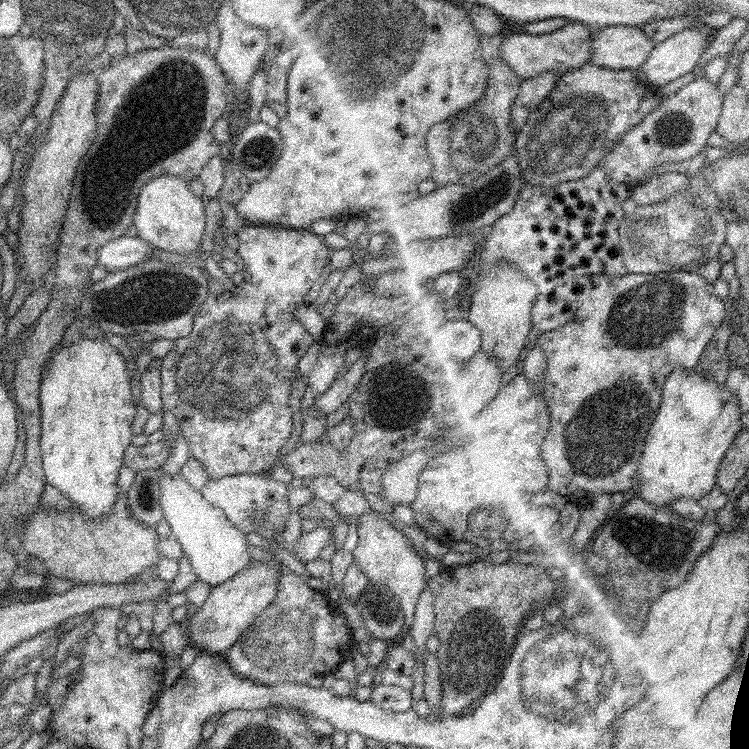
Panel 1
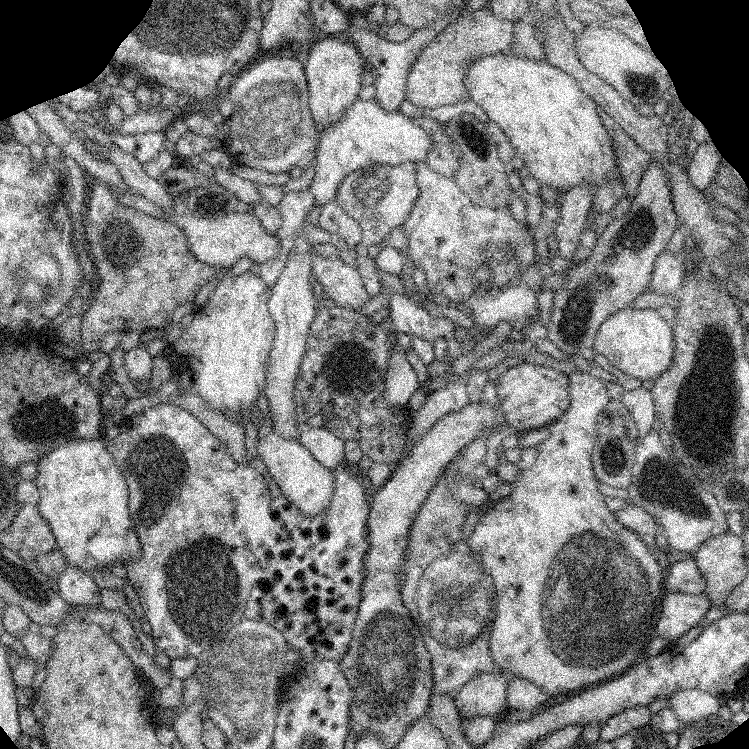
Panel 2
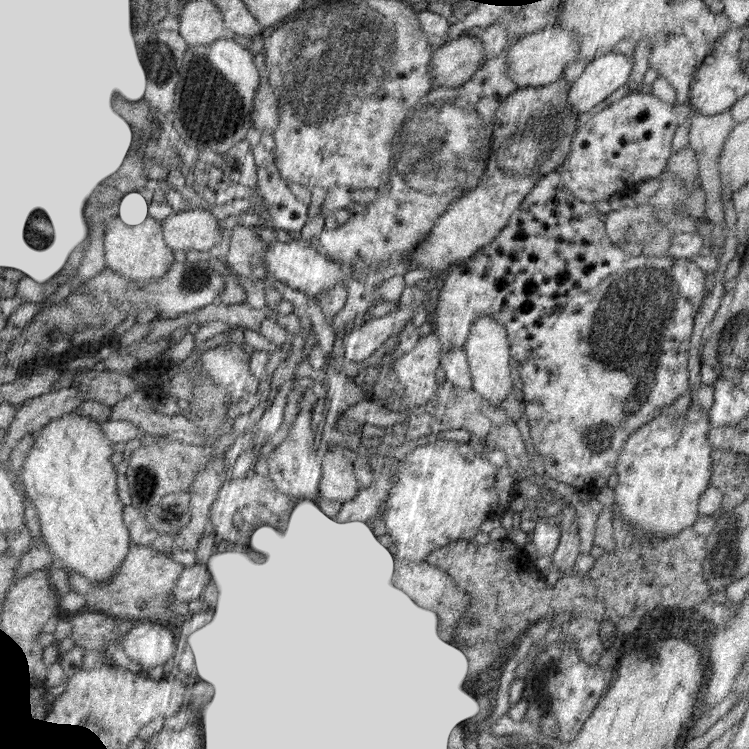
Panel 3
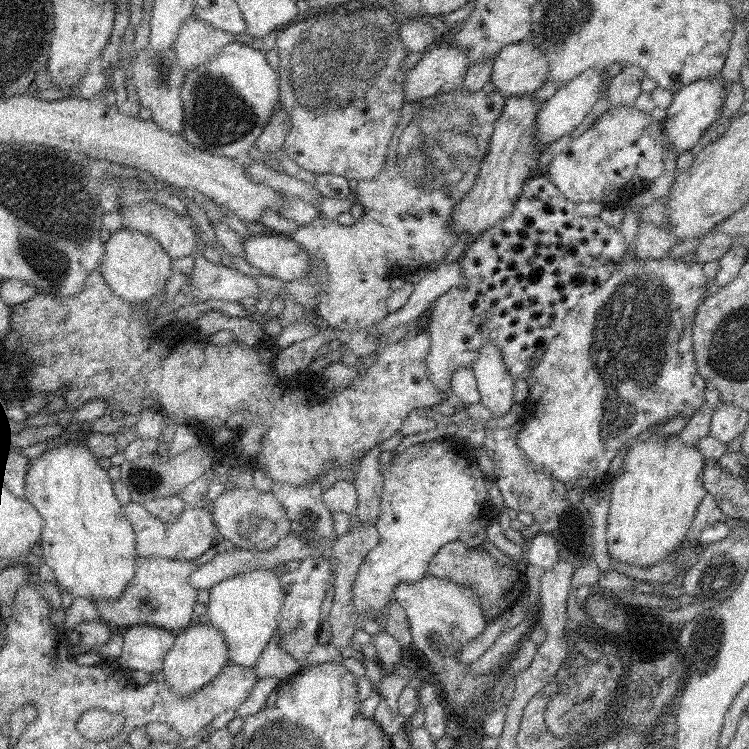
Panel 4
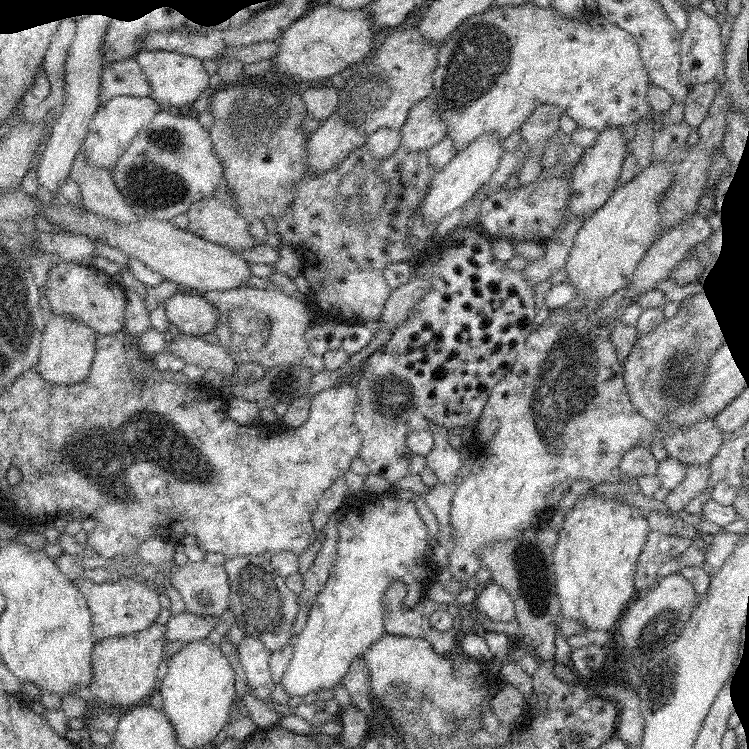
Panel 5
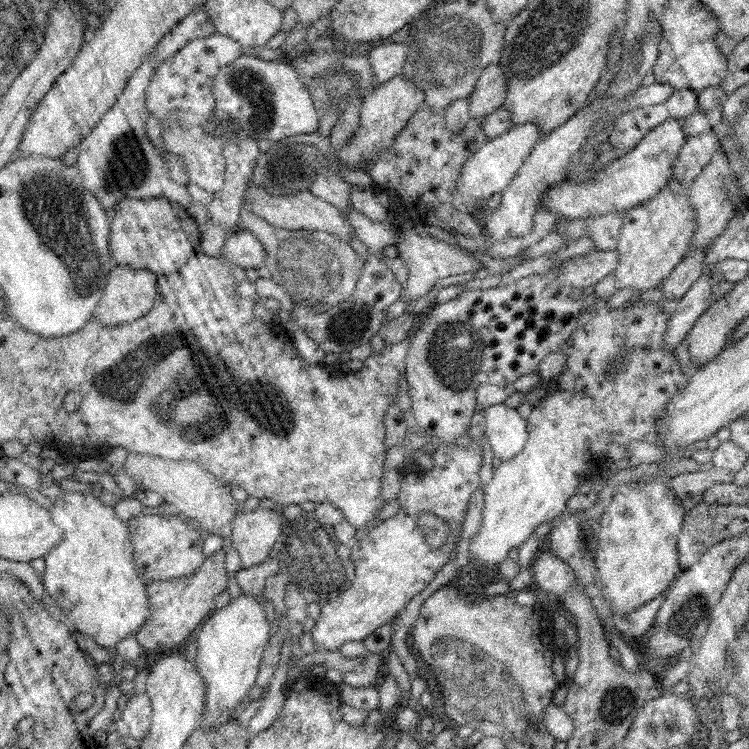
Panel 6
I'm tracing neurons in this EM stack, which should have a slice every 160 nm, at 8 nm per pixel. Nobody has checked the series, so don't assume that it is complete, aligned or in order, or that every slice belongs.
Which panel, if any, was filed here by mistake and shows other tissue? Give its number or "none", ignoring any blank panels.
none

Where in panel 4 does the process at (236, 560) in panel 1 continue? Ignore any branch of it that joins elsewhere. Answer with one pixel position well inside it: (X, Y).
(245, 608)

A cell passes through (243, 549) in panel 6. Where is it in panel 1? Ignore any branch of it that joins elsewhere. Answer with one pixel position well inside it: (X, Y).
(255, 504)

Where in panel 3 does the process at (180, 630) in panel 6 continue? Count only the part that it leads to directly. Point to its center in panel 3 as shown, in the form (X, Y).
(140, 590)

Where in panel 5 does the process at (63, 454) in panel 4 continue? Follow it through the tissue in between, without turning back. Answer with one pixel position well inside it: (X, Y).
(45, 636)

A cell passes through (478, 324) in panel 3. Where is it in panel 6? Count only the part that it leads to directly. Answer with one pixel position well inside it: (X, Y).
(507, 431)

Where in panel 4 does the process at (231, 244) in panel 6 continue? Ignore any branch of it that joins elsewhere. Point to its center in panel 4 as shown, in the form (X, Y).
(276, 257)

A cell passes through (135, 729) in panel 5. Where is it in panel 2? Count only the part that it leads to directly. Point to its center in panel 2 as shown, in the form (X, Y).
(333, 69)

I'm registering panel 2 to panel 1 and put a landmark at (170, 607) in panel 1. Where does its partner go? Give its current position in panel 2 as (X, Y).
(377, 63)

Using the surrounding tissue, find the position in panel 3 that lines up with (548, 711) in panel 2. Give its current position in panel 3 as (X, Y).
(438, 0)

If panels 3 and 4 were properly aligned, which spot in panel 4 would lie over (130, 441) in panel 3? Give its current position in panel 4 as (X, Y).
(130, 441)

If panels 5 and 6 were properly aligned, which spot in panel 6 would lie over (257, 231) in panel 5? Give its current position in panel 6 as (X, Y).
(330, 173)

